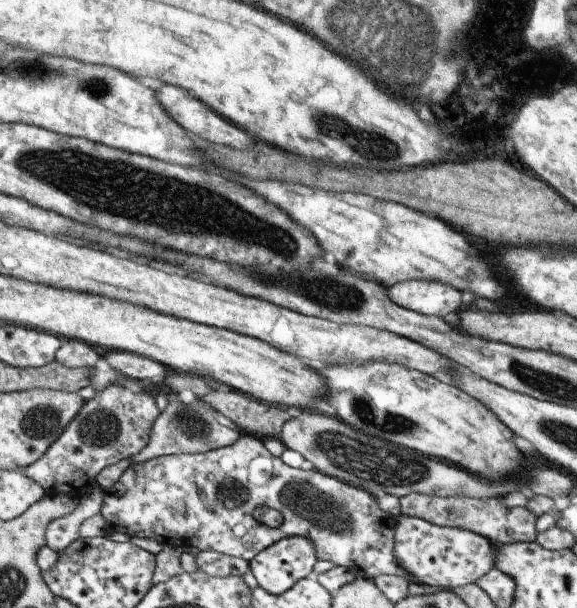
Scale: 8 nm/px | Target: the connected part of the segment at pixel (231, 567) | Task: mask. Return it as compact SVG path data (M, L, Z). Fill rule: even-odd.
M214 550L199 551L197 553L199 570L204 570L211 576L241 576L251 569L251 562L242 558L235 558L228 554L221 554Z

